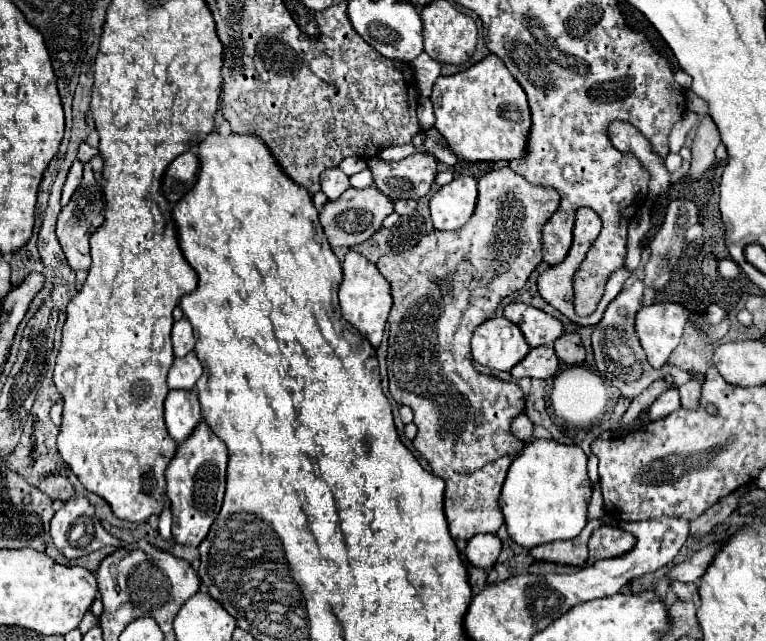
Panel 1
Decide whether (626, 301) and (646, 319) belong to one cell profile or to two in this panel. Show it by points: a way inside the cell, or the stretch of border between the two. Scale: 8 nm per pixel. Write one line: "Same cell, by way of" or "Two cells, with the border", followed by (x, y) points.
Two cells, with the border (642, 306), (636, 313), (635, 329), (647, 360), (654, 368), (663, 367), (668, 363)

